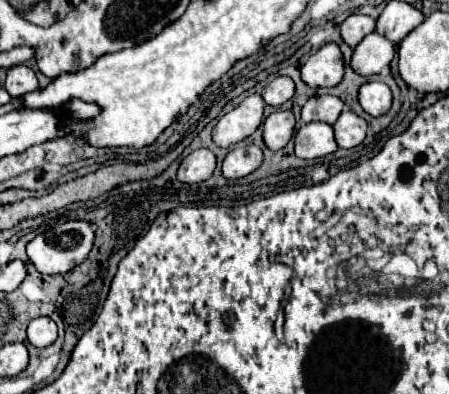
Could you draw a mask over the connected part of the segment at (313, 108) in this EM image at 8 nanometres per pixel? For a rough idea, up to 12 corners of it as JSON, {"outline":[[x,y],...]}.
{"outline":[[312,96],[304,122],[334,124],[344,110],[336,96]]}

